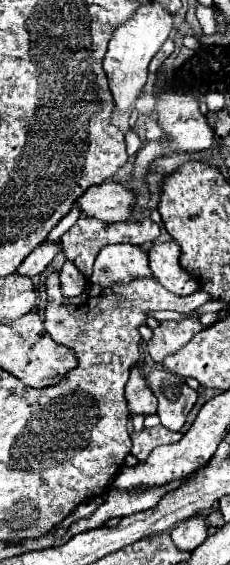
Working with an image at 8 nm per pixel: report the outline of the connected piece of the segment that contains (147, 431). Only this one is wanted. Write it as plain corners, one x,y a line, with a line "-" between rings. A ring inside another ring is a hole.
156,426
156,428
142,428
140,432
132,430
130,432
132,438
132,450
130,454
134,458
138,458
138,462
144,462
148,458
148,454
160,446
160,444
174,444
182,438
180,432
170,432
164,426

